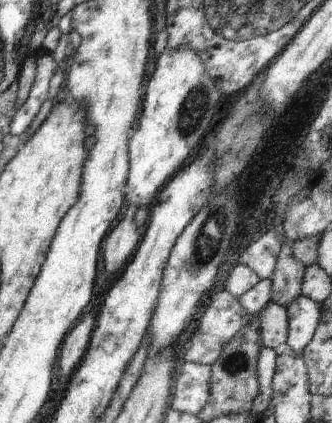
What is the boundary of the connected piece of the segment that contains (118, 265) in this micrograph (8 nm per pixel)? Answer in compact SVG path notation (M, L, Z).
M121 219L105 239L105 250L103 253L103 265L107 273L117 273L124 269L131 261L134 252L137 251L142 239L142 229L135 225L134 219Z

